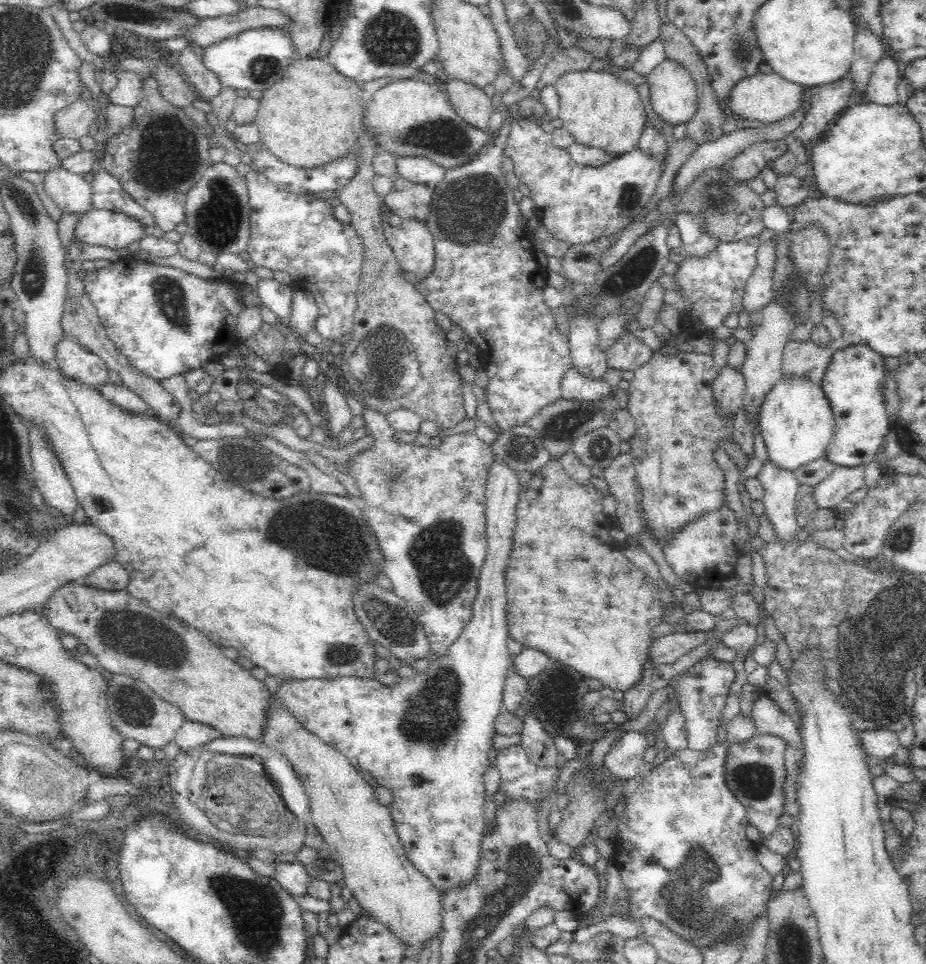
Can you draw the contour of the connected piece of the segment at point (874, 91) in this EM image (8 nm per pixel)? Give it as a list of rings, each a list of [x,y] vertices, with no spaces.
[[[887,54],[876,62],[864,100],[878,106],[892,106],[899,102],[898,83],[902,77],[902,68]]]

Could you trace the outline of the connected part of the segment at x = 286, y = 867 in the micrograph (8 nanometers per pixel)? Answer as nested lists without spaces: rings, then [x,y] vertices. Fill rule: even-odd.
[[[272,859],[274,867],[273,879],[286,890],[292,899],[306,895],[308,879],[311,877],[298,861],[282,862],[282,860]]]

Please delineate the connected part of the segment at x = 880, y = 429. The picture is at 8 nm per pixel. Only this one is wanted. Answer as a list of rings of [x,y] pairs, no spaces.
[[[864,344],[834,350],[826,365],[820,388],[832,408],[833,433],[825,458],[835,466],[867,465],[875,460],[878,449],[892,428],[886,412],[884,358]]]

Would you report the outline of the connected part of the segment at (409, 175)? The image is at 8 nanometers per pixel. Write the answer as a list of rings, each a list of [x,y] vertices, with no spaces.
[[[416,157],[398,158],[396,160],[397,174],[402,180],[414,184],[424,184],[427,188],[434,190],[442,182],[446,171],[440,169],[428,159],[416,159]]]

